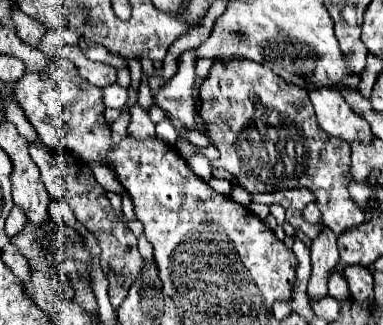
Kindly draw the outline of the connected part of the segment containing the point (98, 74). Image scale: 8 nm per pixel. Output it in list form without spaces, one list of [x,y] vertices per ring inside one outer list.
[[[63,46],[57,50],[57,54],[71,60],[73,66],[79,70],[79,74],[97,88],[105,88],[105,86],[111,86],[117,82],[117,70],[113,66],[95,64],[95,62],[87,60],[79,46]]]

